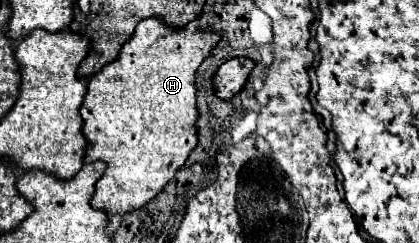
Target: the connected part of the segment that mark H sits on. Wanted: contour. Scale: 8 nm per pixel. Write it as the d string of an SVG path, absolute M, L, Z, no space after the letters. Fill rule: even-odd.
M152 16L142 20L132 38L122 46L118 58L102 68L88 82L88 94L80 108L84 118L84 136L88 136L88 148L84 162L106 162L106 176L96 182L92 196L92 208L106 210L108 218L116 214L124 216L146 202L150 202L164 184L184 166L186 158L198 144L198 108L196 108L196 70L210 56L212 48L220 42L216 32L188 32L186 28L170 30L162 18Z

